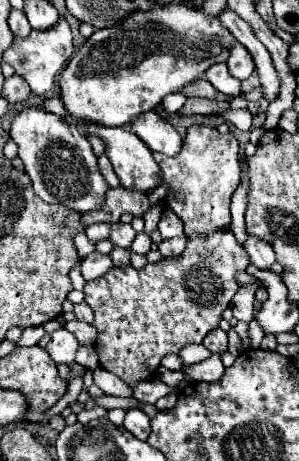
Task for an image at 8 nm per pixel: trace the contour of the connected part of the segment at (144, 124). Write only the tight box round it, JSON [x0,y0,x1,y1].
[129,110,181,156]

